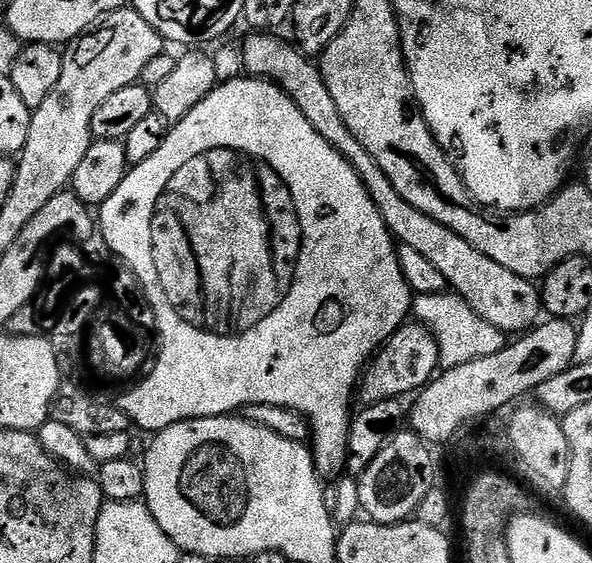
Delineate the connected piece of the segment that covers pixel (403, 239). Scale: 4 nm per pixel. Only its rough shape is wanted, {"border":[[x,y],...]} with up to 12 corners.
{"border":[[268,32],[245,71],[276,83],[358,172],[393,239],[505,336],[535,327],[535,281],[406,204],[346,128],[319,65]]}

